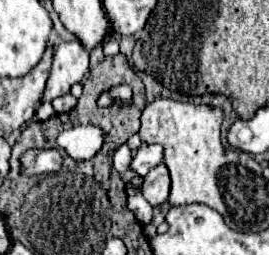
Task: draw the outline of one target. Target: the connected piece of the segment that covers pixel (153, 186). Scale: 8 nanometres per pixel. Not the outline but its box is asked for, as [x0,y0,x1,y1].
[143,164,169,206]

